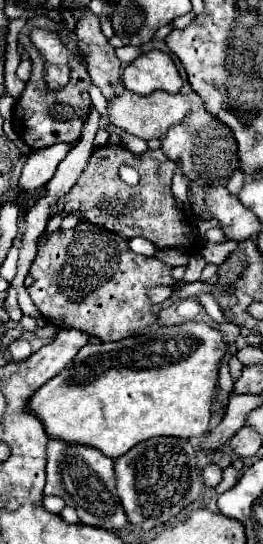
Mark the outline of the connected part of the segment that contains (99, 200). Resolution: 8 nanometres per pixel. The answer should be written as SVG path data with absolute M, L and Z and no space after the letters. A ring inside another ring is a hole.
M102 146L94 148L84 172L80 174L78 182L72 186L68 194L64 194L58 204L50 210L50 216L64 212L80 214L80 222L90 222L94 226L100 226L104 230L112 230L114 234L122 234L122 238L146 238L150 240L156 248L176 248L184 246L190 254L198 252L200 240L196 238L192 226L184 220L184 212L176 208L170 184L174 170L178 166L168 160L162 150L146 150L142 154L134 154L124 146ZM120 166L132 166L140 174L140 182L136 186L128 186L120 180ZM136 196L142 200L142 206L138 210L130 208L130 198Z

